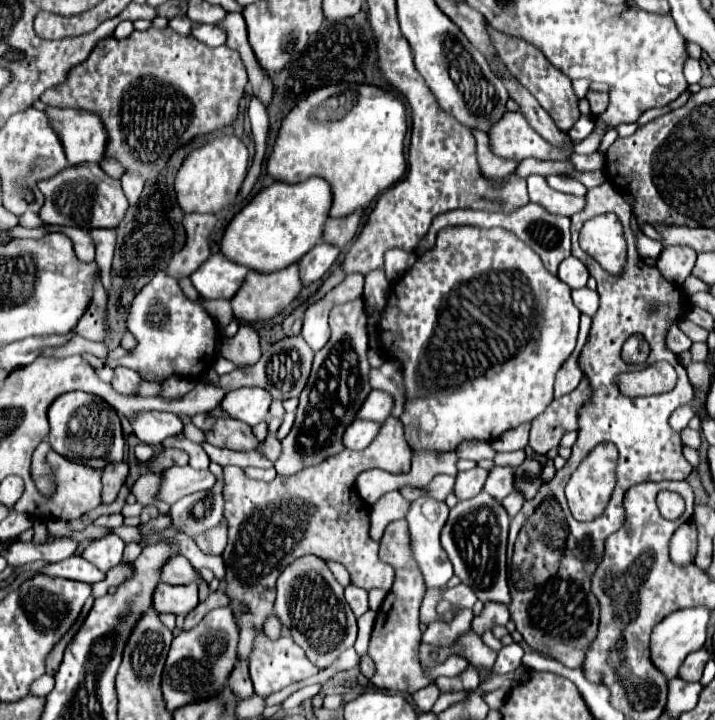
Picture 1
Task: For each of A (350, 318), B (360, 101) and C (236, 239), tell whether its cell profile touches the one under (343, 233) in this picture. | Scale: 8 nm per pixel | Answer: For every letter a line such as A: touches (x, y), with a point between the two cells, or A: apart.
A: apart
B: touches (347, 214)
C: touches (324, 227)

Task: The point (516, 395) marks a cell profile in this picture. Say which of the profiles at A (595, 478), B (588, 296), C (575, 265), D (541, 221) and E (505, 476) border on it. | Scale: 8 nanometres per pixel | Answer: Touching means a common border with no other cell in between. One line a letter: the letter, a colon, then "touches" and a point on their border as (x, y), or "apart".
A: apart
B: touches (573, 302)
C: touches (563, 281)
D: touches (489, 228)
E: apart

